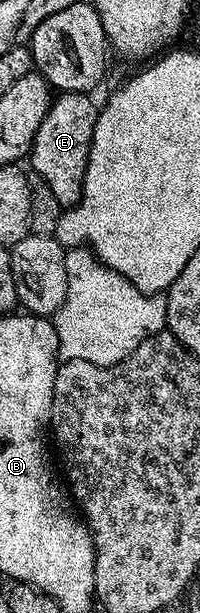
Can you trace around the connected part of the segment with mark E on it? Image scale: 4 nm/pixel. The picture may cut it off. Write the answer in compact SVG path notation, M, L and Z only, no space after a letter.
M63 91L49 106L39 133L35 133L33 147L27 156L28 166L43 181L47 181L51 193L55 193L62 209L77 206L83 193L83 179L87 173L87 157L91 153L91 137L95 133L95 121L99 110L88 94L83 91Z

